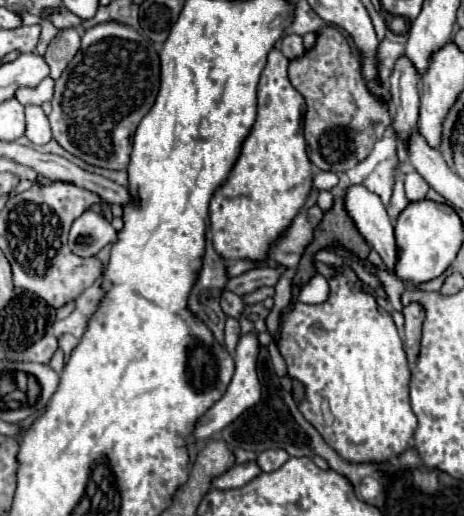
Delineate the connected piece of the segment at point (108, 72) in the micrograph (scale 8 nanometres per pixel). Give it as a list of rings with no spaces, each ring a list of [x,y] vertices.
[[[105,22],[81,36],[81,48],[61,78],[51,100],[51,132],[61,148],[83,162],[109,170],[129,166],[131,138],[141,118],[155,104],[159,90],[159,56],[153,44],[131,26]]]

